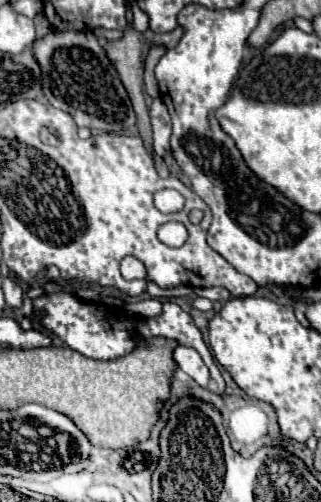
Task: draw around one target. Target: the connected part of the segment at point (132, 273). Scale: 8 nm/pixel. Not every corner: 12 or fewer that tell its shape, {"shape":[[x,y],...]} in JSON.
{"shape":[[133,256],[120,263],[127,279],[146,279],[145,266]]}

